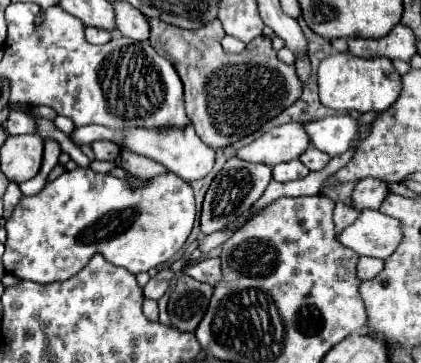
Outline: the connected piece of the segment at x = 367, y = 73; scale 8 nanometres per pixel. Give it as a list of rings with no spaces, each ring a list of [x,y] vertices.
[[[332,53],[318,67],[318,87],[320,101],[324,107],[334,111],[386,111],[400,95],[400,73],[394,69],[392,61],[386,57],[378,59],[360,59],[346,53]]]

